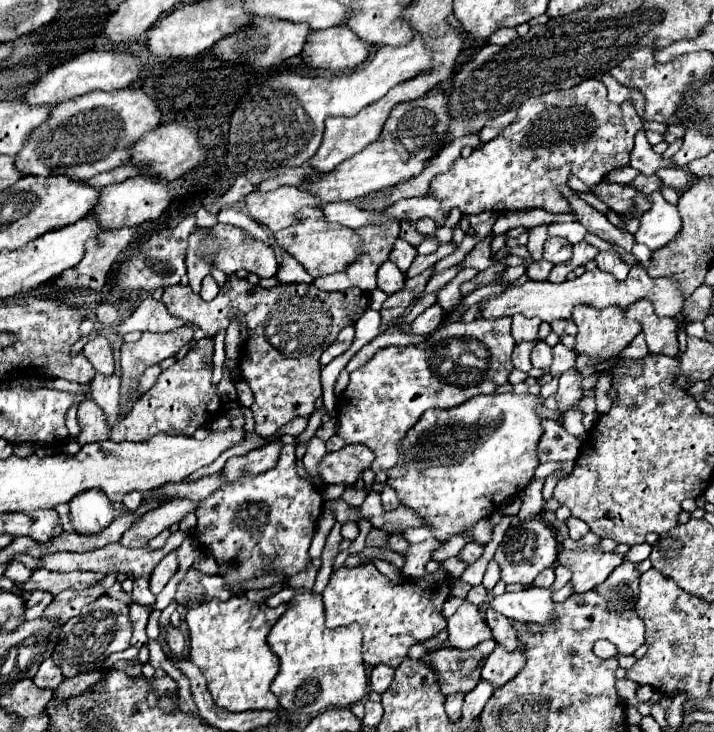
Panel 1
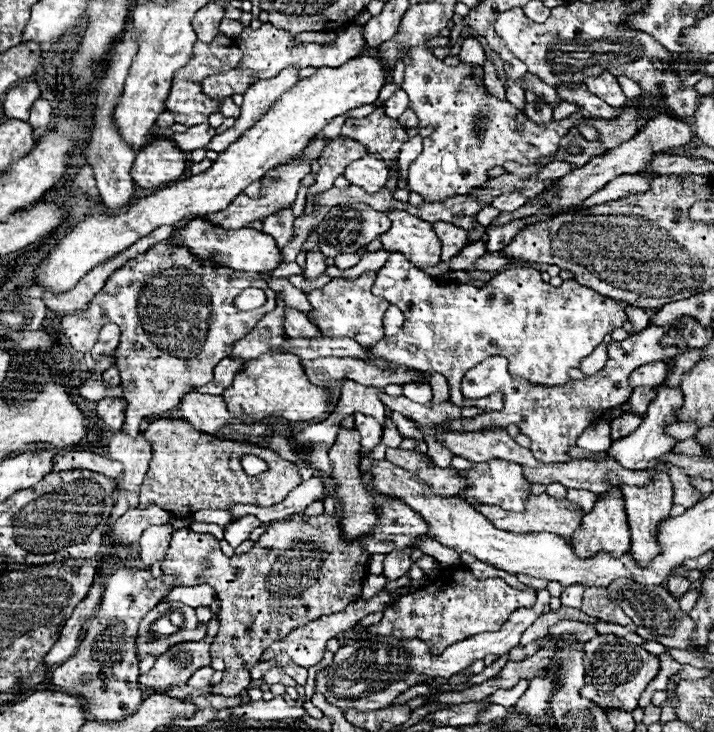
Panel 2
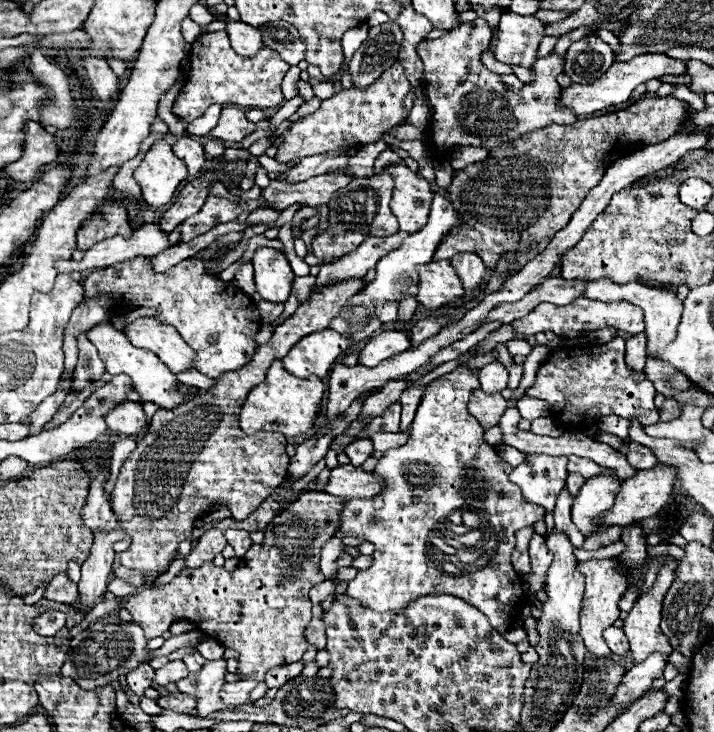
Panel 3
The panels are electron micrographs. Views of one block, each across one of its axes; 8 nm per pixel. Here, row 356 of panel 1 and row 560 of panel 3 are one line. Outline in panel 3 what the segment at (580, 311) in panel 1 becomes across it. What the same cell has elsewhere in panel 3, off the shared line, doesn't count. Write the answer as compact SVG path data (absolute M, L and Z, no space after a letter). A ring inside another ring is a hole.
M588 560L578 564L578 572L584 576L586 582L586 590L584 590L584 598L582 598L582 610L580 610L580 636L586 644L586 650L592 652L596 658L608 658L612 652L606 646L606 642L602 640L602 632L612 626L612 622L618 618L620 610L618 610L618 602L624 596L624 592L628 590L628 582L626 578L616 570L618 562L616 560Z

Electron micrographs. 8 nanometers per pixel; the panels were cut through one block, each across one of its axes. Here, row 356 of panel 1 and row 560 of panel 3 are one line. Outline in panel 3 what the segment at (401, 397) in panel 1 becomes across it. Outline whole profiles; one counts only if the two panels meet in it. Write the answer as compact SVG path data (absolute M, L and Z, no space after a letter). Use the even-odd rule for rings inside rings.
M466 364L428 384L406 444L384 452L372 470L386 482L386 488L374 498L355 498L344 504L340 532L374 544L372 566L358 570L358 576L348 582L346 594L378 612L404 610L418 596L452 594L476 606L488 616L494 630L506 634L508 620L524 596L520 584L514 584L518 572L510 562L516 546L514 532L534 526L546 510L524 502L520 486L508 480L514 466L504 462L484 440L484 428L468 412L470 394L478 388L478 374L472 374ZM452 510L480 510L484 518L478 528L456 526L444 518ZM474 530L484 536L466 536ZM448 542L458 542L458 548L452 550ZM476 542L480 548L470 548ZM468 554L478 566L466 564Z

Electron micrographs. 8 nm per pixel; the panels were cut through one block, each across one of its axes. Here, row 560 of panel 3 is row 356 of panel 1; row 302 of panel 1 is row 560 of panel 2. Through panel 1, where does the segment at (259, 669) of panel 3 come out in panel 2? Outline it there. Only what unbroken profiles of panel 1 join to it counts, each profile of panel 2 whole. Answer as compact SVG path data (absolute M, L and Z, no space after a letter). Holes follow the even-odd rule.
M384 500L376 506L378 522L372 528L370 534L362 536L356 542L344 542L340 516L334 514L320 514L320 516L294 516L288 522L274 522L266 528L266 532L260 536L260 540L254 544L254 548L242 556L224 556L220 552L220 544L212 534L196 534L190 528L180 528L172 534L172 542L168 548L168 554L162 562L162 572L174 576L172 586L194 586L194 584L210 584L216 592L216 598L220 600L220 628L212 642L210 654L214 658L222 658L226 664L222 682L212 686L212 694L222 694L226 698L240 696L252 678L248 678L252 666L260 660L262 652L276 640L284 638L288 632L306 626L312 620L318 620L322 616L338 612L338 606L346 606L354 600L358 600L360 584L368 576L368 568L364 562L364 554L368 558L374 554L389 554L392 551L404 550L412 542L418 540L418 536L428 536L426 522L410 510L400 500Z

